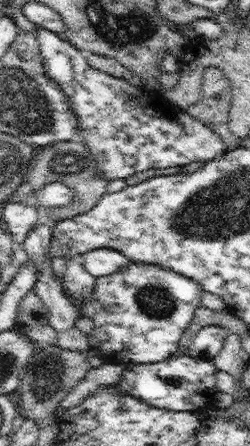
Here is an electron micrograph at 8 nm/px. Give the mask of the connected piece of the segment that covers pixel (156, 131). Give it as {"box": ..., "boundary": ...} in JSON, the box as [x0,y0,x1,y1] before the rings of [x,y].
{"box":[35,27,229,180],"boundary":[[[38,27],[35,31],[46,74],[61,86],[70,99],[70,106],[78,119],[79,140],[88,147],[90,154],[98,161],[98,174],[105,180],[128,178],[148,169],[167,169],[188,163],[205,163],[214,157],[221,157],[229,150],[214,128],[189,115],[170,102],[162,92],[150,91],[143,86],[131,85],[126,79],[109,75],[94,68],[85,59],[84,52],[73,47],[52,31]]]}

